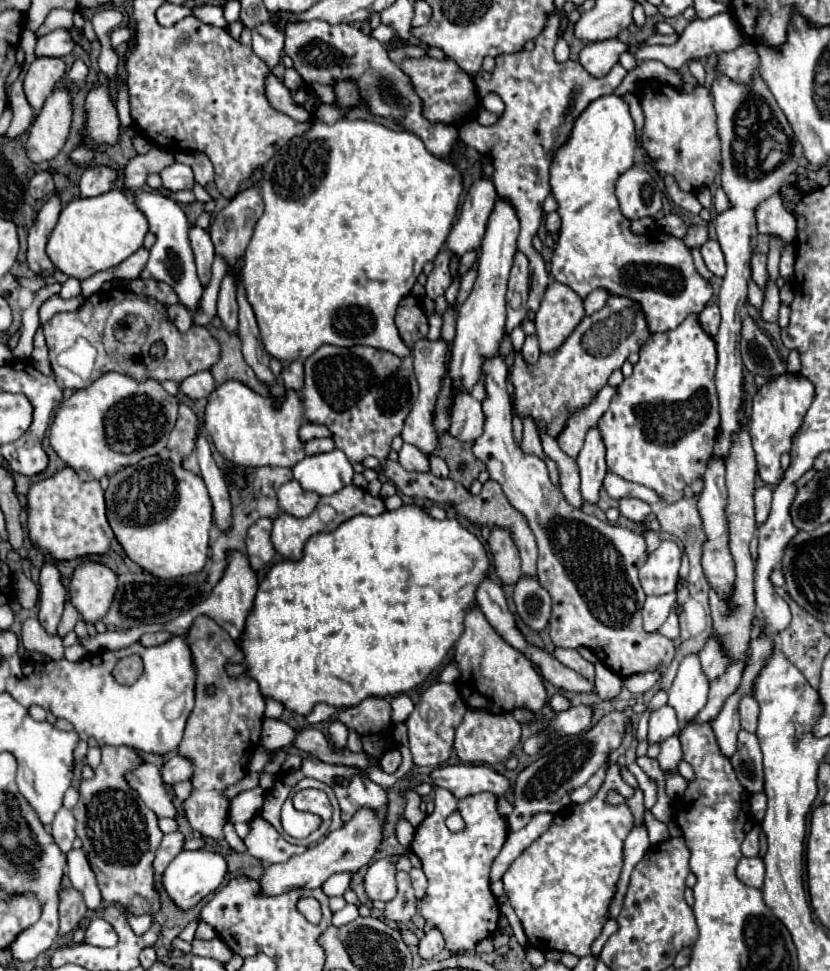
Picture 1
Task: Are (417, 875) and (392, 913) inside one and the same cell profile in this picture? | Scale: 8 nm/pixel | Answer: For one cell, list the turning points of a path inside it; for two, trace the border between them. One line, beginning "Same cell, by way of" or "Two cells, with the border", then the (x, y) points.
Two cells, with the border (409, 873), (409, 875), (411, 876), (412, 886), (414, 887), (415, 895), (418, 902)

